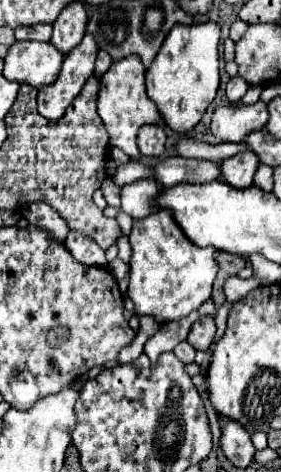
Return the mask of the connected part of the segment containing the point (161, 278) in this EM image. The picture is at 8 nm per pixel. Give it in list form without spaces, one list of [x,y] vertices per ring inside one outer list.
[[[158,208],[146,218],[134,220],[130,232],[132,260],[128,296],[136,304],[138,314],[156,316],[160,322],[180,320],[196,310],[212,294],[212,282],[218,272],[214,248],[198,248],[180,230],[166,210]]]

